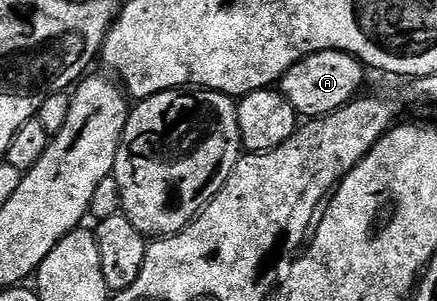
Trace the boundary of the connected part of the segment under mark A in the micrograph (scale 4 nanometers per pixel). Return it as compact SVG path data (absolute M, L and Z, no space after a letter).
M324 49L307 55L291 66L280 79L279 91L302 118L325 117L348 105L364 90L361 88L365 85L365 73L367 74L366 66L351 54Z

